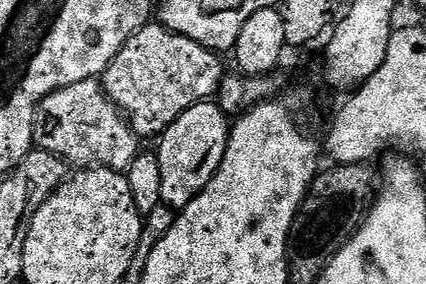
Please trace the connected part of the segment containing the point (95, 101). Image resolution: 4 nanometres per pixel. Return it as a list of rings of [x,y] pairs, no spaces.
[[[98,79],[80,81],[76,85],[68,85],[38,103],[34,114],[34,142],[39,148],[53,155],[59,155],[68,165],[75,163],[75,168],[107,167],[110,171],[126,172],[140,150],[140,136],[130,127],[130,123],[103,89]]]

